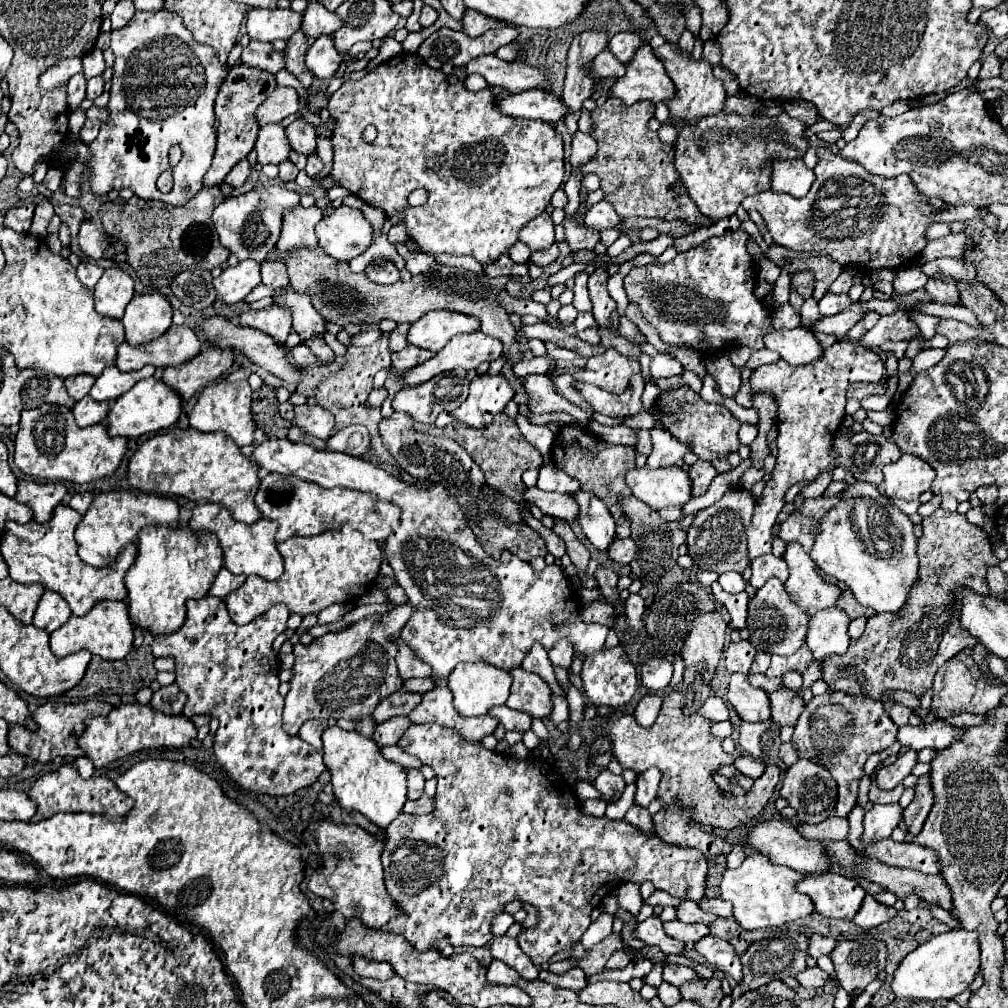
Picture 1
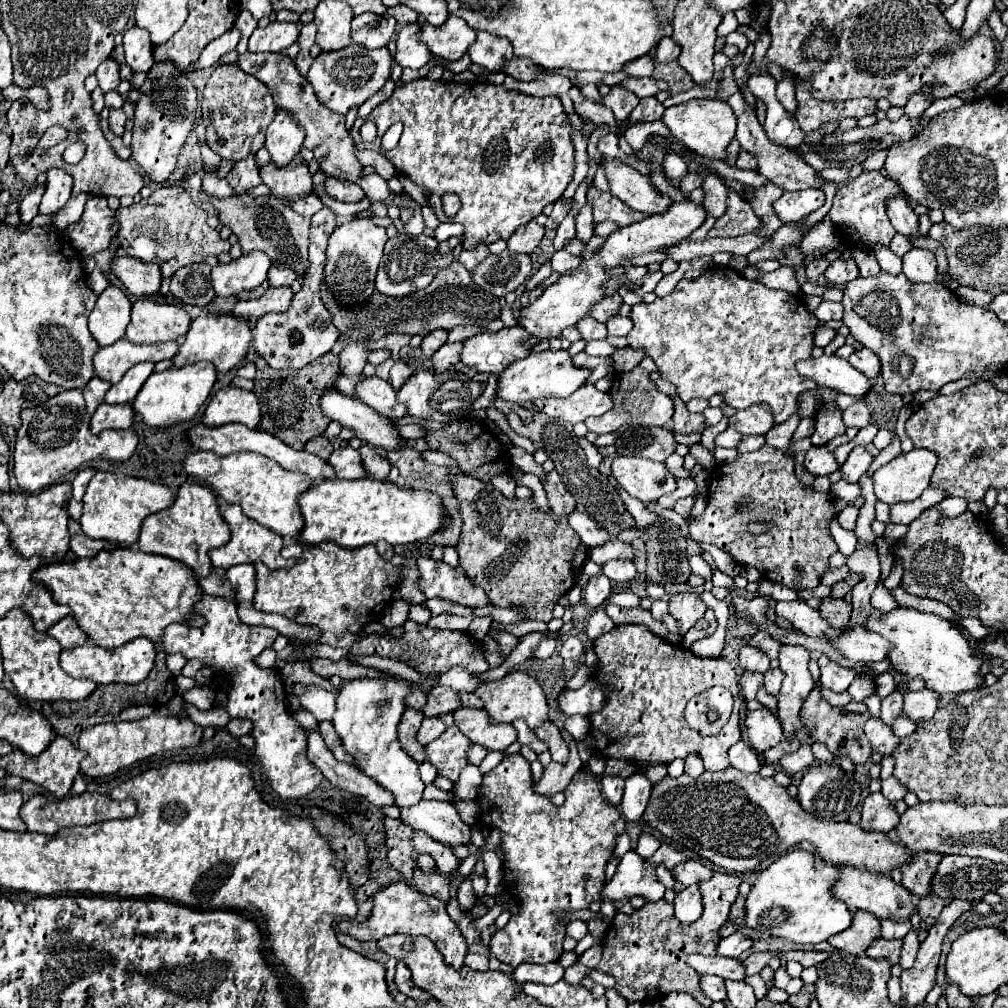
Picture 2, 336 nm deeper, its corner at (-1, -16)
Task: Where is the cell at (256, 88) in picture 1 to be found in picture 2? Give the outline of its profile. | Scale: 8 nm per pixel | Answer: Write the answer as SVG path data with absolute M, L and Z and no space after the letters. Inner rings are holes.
M221 64L211 74L201 102L201 120L207 144L221 158L241 160L265 144L265 130L275 116L275 102L265 84L243 72L237 64Z

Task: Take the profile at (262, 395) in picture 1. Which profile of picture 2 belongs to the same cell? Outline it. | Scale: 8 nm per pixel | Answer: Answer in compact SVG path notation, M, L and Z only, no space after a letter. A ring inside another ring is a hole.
M327 352L325 356L311 362L303 370L275 370L259 356L255 358L255 366L257 366L257 374L253 380L255 382L253 392L261 404L261 422L257 428L277 436L279 440L283 440L295 450L303 450L305 442L315 436L321 436L327 424L331 422L327 420L327 416L323 416L319 408L319 392L323 392L323 388L337 390L335 382L341 376L339 358Z

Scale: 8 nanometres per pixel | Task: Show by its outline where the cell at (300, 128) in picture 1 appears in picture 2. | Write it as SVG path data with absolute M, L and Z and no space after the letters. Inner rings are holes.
M327 178L325 188L327 188L327 192L335 200L341 200L341 202L359 202L359 200L365 198L365 194L361 192L361 188L357 184L353 184L353 182L347 182L347 180Z

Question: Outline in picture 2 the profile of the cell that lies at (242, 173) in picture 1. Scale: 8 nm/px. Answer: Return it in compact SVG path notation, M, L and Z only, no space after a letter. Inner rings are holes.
M255 156L237 160L233 170L227 174L227 182L235 188L237 194L243 194L243 192L251 190L253 186L259 186L261 178L259 178L259 164L257 164Z

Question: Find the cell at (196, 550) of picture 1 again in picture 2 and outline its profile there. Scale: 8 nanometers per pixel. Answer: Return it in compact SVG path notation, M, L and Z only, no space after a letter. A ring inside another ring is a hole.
M185 482L179 488L179 494L173 502L173 506L147 516L141 524L139 534L139 550L149 554L161 554L173 560L179 560L187 564L199 578L207 576L211 570L211 562L207 552L211 548L221 548L229 542L229 526L223 520L215 494L197 482Z

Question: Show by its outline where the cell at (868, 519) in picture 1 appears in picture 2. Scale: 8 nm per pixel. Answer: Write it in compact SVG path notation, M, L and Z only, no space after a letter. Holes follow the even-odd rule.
M897 608L885 614L881 620L869 618L867 628L883 634L891 642L893 650L889 652L889 660L893 666L911 678L921 678L925 688L937 694L961 694L983 688L985 676L979 672L983 656L977 656L977 652L969 648L969 642L951 622L941 620L935 614L917 612L913 608Z

